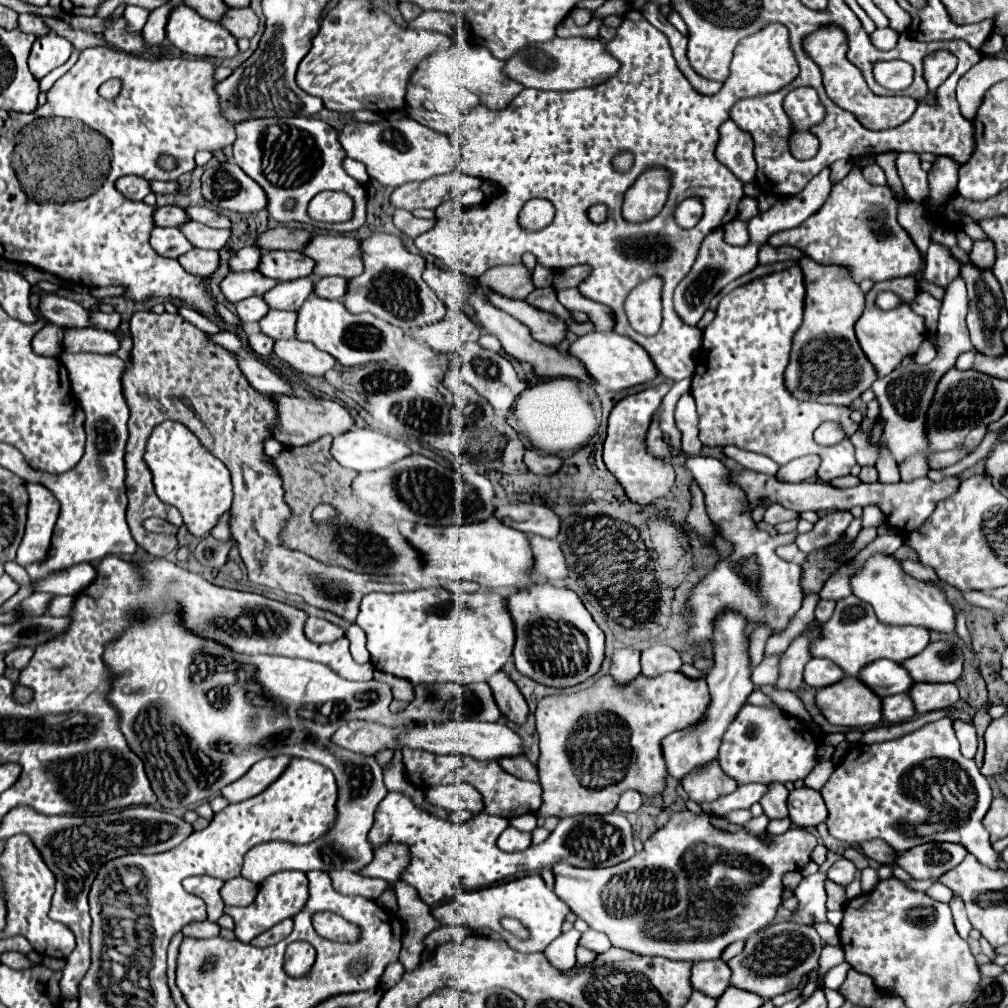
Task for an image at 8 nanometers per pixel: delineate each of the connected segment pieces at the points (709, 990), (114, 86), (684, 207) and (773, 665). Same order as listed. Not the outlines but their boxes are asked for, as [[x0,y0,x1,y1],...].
[[691,960,731,998],[98,79,121,100],[675,198,703,228],[751,656,779,688]]

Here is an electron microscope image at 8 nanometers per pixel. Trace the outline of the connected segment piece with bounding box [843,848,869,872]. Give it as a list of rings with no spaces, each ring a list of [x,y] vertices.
[[[851,848],[851,850],[847,850],[843,856],[845,856],[845,858],[849,858],[849,860],[857,866],[857,870],[859,870],[859,872],[863,872],[863,870],[869,866],[869,864],[867,864],[867,858],[865,858],[861,852],[853,850],[853,848]]]

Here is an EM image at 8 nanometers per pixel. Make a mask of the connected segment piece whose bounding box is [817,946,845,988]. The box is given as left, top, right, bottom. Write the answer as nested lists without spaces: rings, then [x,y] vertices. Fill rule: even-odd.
[[[825,946],[819,958],[819,968],[817,968],[817,988],[823,988],[823,976],[827,974],[829,968],[841,964],[843,958],[843,948],[841,946]]]

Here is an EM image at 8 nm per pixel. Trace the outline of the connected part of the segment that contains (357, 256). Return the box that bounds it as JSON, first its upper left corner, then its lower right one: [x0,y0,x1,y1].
[301,234,363,278]

